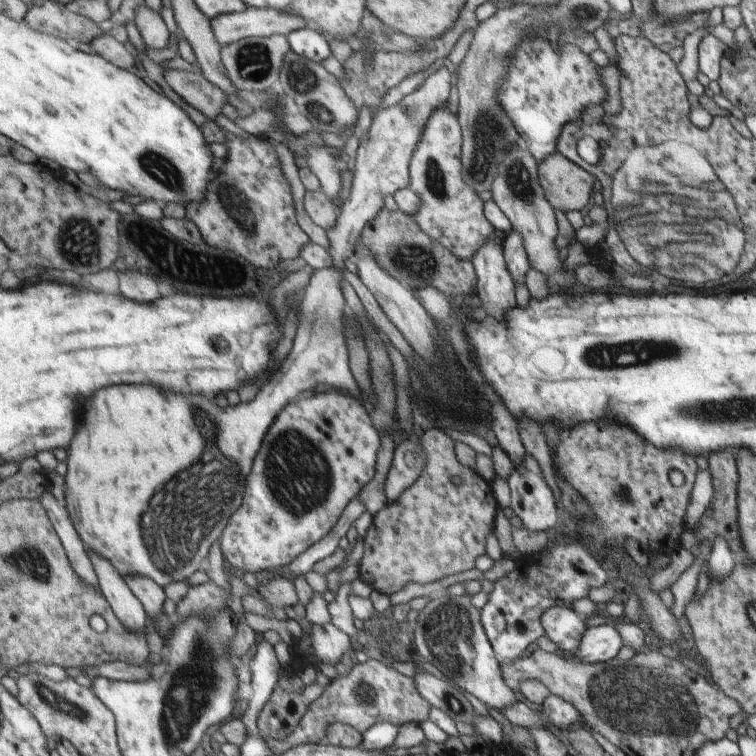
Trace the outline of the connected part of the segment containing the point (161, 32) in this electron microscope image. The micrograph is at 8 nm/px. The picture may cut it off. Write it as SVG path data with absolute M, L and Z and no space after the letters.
M142 3L135 10L135 24L145 44L151 49L167 47L170 34L162 17Z

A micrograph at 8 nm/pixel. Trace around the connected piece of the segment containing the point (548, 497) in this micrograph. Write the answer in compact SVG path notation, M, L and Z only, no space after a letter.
M527 452L522 465L513 465L508 484L510 507L529 531L544 531L558 522L557 502L538 463Z

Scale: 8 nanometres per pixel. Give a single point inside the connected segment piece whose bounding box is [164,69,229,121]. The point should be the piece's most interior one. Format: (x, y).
(195, 89)

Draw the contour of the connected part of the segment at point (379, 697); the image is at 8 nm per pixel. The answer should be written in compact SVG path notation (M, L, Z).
M369 658L363 663L356 663L345 675L332 679L321 696L308 703L307 711L298 726L286 738L266 738L266 742L273 755L281 755L300 745L327 742L327 728L332 723L350 725L361 733L368 732L378 723L392 723L397 727L406 722L420 725L428 720L431 707L421 696L414 677L405 676L388 661Z

